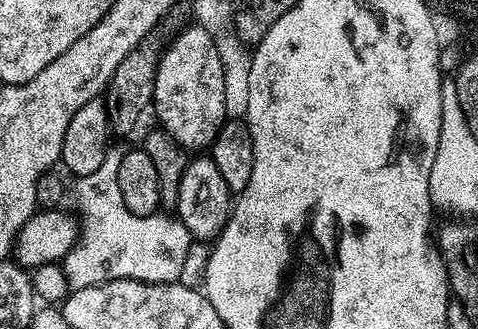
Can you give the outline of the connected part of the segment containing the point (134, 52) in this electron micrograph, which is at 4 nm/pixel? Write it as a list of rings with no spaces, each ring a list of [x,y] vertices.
[[[150,34],[141,38],[127,54],[121,58],[121,66],[113,70],[111,81],[105,89],[105,103],[107,105],[107,119],[110,127],[115,128],[125,136],[142,138],[153,131],[156,123],[155,106],[151,103],[153,86],[159,59],[163,57],[163,50],[169,43],[168,37]]]

